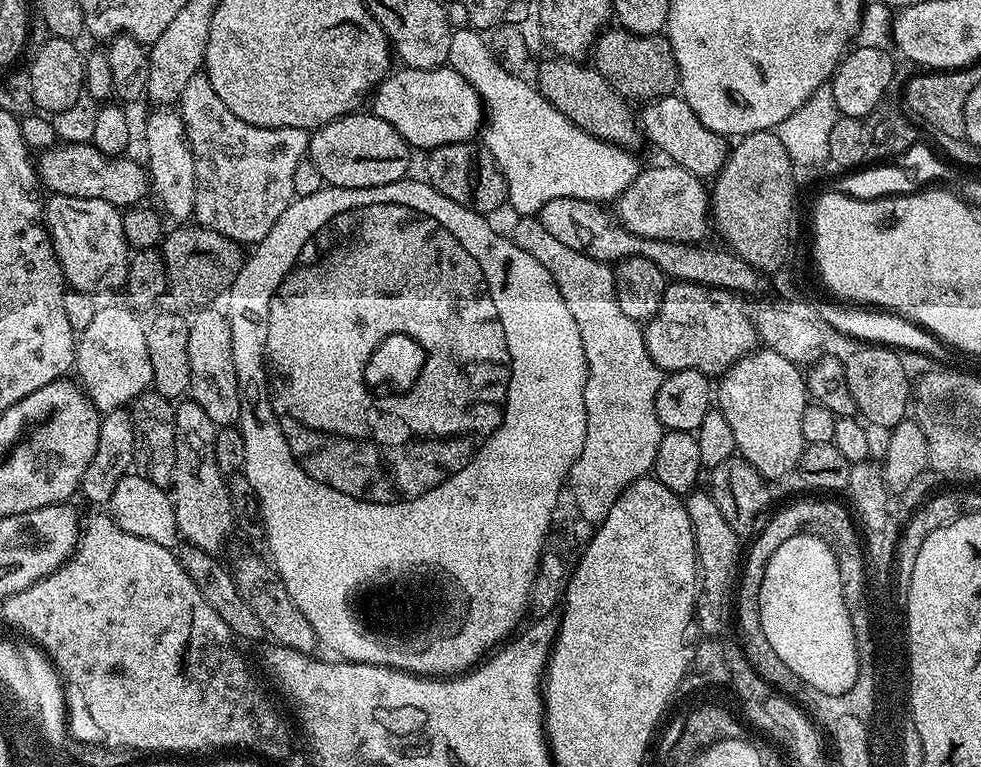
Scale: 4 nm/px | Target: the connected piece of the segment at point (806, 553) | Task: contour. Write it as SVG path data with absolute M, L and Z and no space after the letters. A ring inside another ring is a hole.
M807 530L790 537L774 550L762 566L763 576L758 581L760 624L774 654L791 670L793 677L813 688L813 693L830 697L846 694L858 678L859 656L856 653L851 614L843 596L843 582L839 563L831 545L821 535L812 535Z

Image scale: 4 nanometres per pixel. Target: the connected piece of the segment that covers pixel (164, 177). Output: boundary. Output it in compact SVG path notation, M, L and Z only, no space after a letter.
M164 106L152 111L156 112L150 113L144 124L144 148L148 151L146 171L154 196L156 192L155 203L169 221L191 221L196 211L196 167L184 123L179 111L169 110Z

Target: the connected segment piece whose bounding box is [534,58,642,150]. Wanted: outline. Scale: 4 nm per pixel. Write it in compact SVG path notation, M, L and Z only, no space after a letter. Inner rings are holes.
M576 58L551 59L540 60L536 69L534 83L541 94L562 114L566 114L570 122L594 134L599 140L616 144L619 148L635 149L635 144L641 143L642 133L633 105L612 89L610 82L602 78L595 66L588 65L587 68Z

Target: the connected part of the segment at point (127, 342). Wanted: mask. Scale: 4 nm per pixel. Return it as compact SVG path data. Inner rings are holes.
M122 306L97 307L88 328L82 330L77 339L74 365L77 379L95 407L102 412L129 405L151 387L153 380L145 325L136 318L133 309Z

